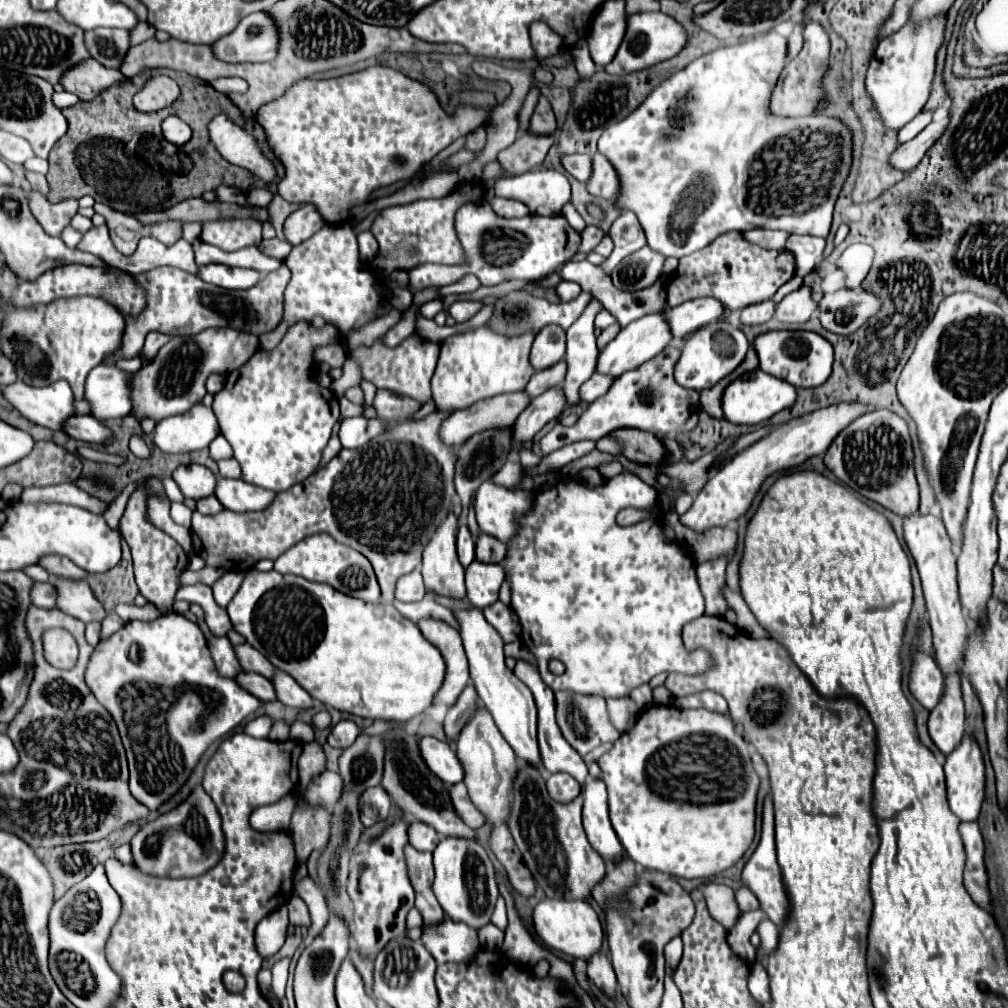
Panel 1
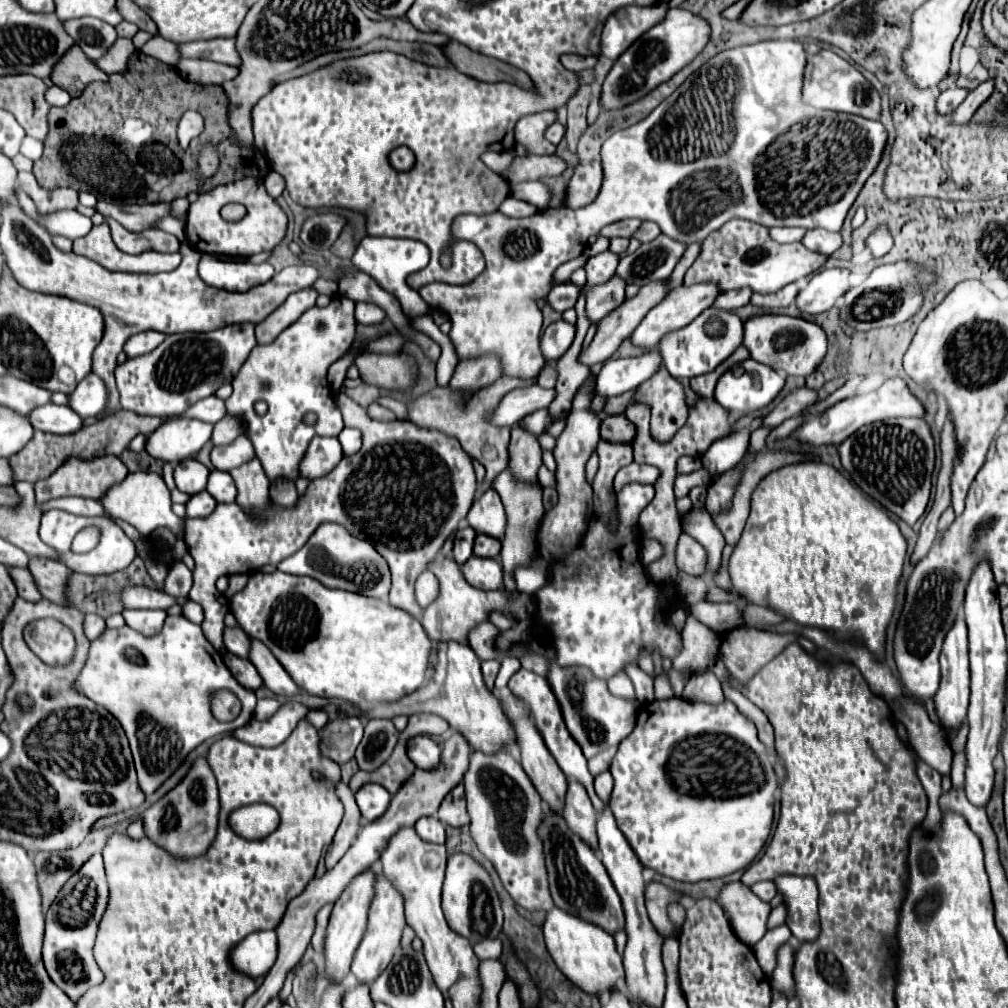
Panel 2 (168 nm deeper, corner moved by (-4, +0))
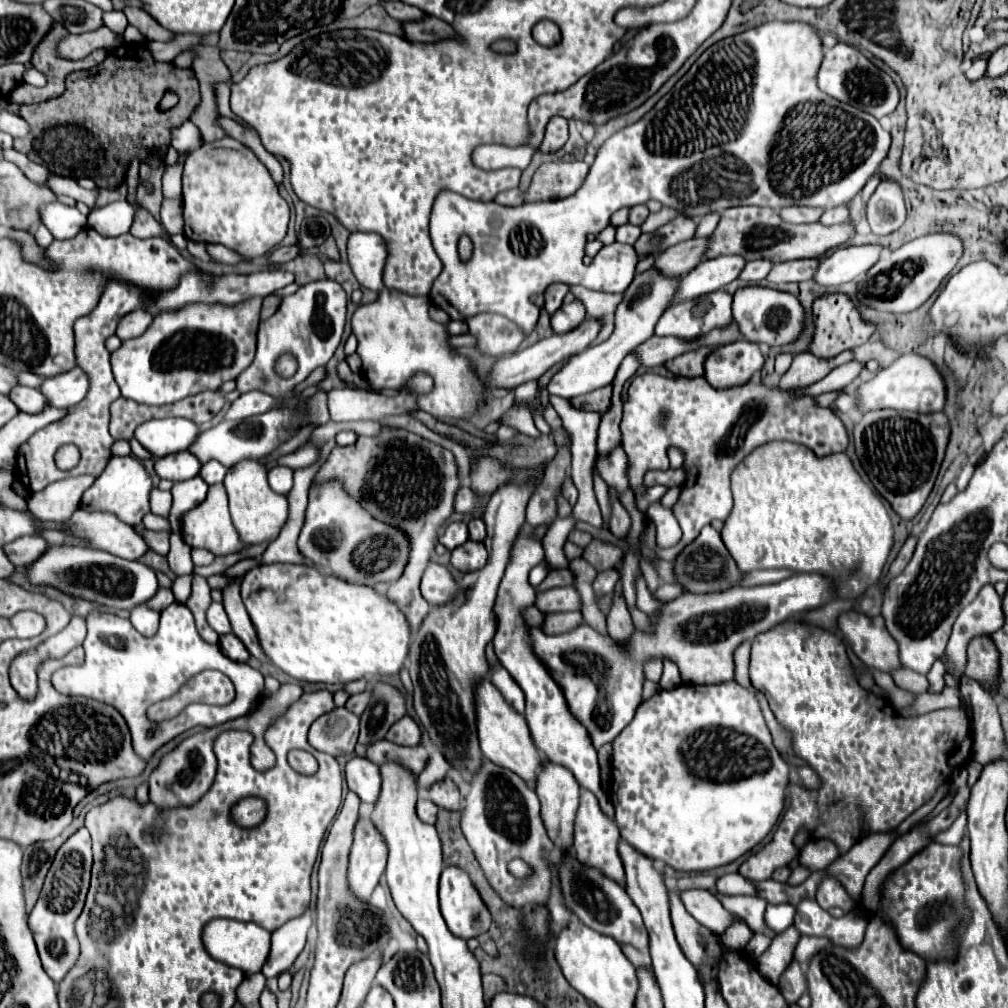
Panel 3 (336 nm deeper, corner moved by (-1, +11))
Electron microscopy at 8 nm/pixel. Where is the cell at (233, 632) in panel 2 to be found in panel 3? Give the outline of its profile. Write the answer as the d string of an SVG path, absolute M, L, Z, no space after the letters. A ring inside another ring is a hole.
M213 602L207 610L207 622L209 626L217 632L217 634L229 634L231 632L231 624L229 624L229 618L223 610L223 604L219 602Z

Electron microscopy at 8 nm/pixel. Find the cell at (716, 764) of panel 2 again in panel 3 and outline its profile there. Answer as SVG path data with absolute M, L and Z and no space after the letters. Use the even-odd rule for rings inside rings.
M729 680L723 684L713 684L713 686L681 684L671 690L659 690L655 696L641 702L631 724L625 726L625 730L621 732L621 736L617 736L617 740L613 740L611 768L613 768L611 802L615 806L615 822L619 826L621 838L625 842L629 842L641 854L645 854L653 860L661 860L667 866L671 866L675 870L683 870L683 872L705 872L705 870L729 864L729 862L737 860L739 856L747 854L749 850L753 850L775 826L775 822L783 810L785 788L789 784L789 766L785 764L785 760L779 756L777 748L771 742L769 728L765 726L765 720L763 720L763 714L759 710L755 696L747 688L741 688L735 680Z

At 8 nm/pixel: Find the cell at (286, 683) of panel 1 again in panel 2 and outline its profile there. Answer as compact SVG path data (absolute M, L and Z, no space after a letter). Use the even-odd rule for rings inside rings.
M250 637L250 653L248 653L248 659L258 669L264 685L270 691L274 691L276 695L292 697L292 695L300 693L300 689L296 687L296 683L292 683L290 675L284 671L284 667L278 663L278 659L274 659L274 655L270 653L270 649L260 639Z

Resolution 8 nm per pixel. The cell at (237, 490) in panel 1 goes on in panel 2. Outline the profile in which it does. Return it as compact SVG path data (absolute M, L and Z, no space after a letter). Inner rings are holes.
M212 471L208 477L206 491L218 501L218 503L234 503L236 499L236 485L230 473L224 471Z

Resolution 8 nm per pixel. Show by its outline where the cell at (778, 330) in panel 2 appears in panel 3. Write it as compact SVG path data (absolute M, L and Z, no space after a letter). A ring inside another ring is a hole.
M747 286L735 292L733 318L739 326L741 338L753 344L761 344L763 348L773 348L773 346L781 348L785 344L795 342L805 326L805 310L793 294L761 286Z

